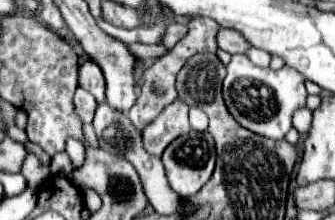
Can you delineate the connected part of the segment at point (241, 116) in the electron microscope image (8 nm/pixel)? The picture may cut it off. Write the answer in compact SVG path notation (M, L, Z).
M234 54L226 66L228 74L224 78L224 102L234 120L246 130L260 134L264 138L282 140L292 130L292 114L300 108L306 108L306 80L294 68L260 68L254 66L246 54Z

